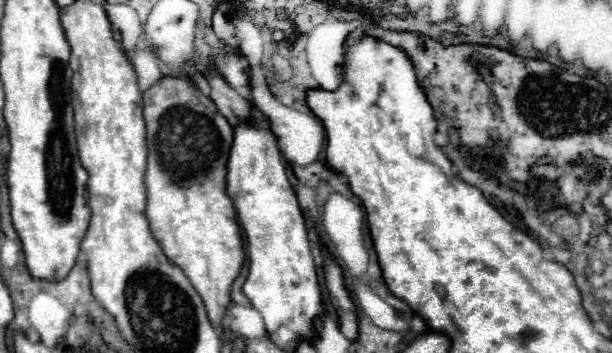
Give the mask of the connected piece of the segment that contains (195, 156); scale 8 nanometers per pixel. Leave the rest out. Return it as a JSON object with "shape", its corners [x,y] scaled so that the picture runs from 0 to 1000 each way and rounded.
{"shape":[[[261,221],[235,261],[242,368],[242,589],[248,669],[278,742],[291,748],[333,850],[343,912],[366,941],[376,822],[399,748],[399,691],[386,595],[369,550],[373,436],[382,363],[320,238],[304,221]]]}

